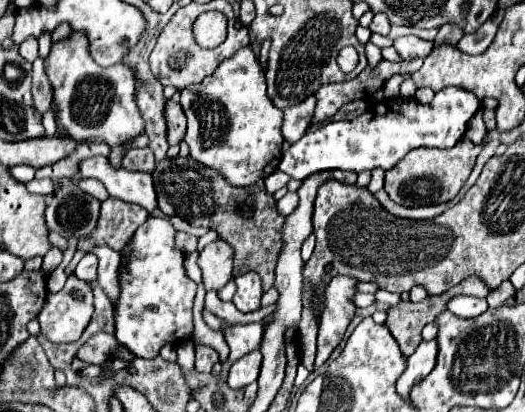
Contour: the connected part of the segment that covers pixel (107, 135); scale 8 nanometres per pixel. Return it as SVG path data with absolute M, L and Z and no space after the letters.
M72 32L70 38L52 44L52 52L46 58L46 74L54 88L54 100L60 108L60 120L64 128L68 130L70 138L76 142L88 142L88 144L106 142L112 150L108 154L110 164L114 164L114 168L120 168L122 156L128 150L126 144L130 144L136 136L144 132L144 120L134 102L134 76L130 68L100 68L88 54L86 36L82 32Z

